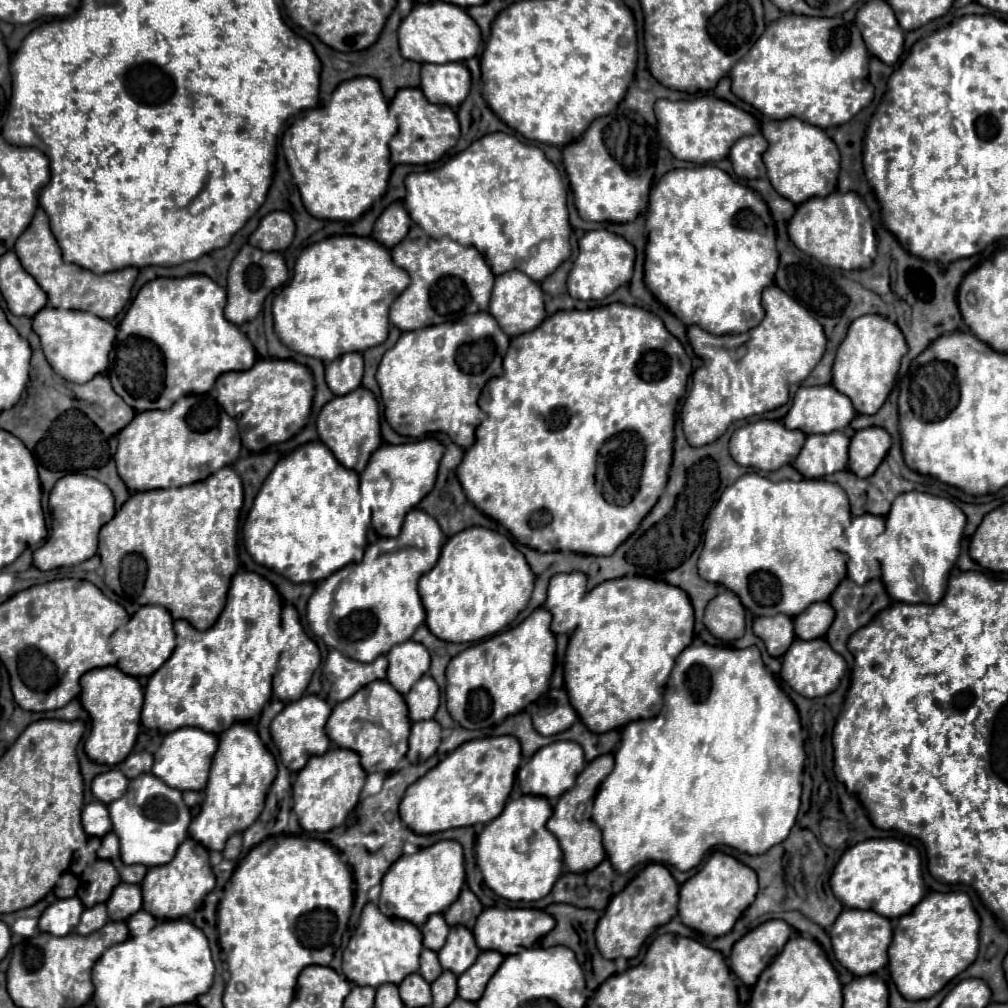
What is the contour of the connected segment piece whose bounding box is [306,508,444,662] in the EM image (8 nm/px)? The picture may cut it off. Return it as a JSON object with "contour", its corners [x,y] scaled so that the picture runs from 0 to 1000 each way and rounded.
{"contour":[[[407,506],[397,532],[367,540],[357,558],[349,558],[313,579],[304,609],[308,625],[325,641],[343,645],[339,649],[355,657],[369,657],[389,641],[407,635],[421,617],[415,575],[433,560],[438,540],[440,530],[435,518],[421,506]]]}

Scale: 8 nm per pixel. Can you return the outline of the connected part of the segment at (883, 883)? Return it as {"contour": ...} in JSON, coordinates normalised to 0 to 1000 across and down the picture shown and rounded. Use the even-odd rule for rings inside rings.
{"contour":[[[863,831],[841,841],[823,871],[825,885],[837,901],[867,903],[879,911],[893,911],[919,887],[911,843],[891,831]]]}

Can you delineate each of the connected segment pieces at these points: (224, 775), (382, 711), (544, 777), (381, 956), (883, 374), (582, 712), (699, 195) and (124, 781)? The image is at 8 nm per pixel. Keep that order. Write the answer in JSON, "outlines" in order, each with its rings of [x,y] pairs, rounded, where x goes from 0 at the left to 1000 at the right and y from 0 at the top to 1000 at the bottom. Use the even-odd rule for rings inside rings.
{"outlines":[[[[244,714],[232,716],[216,730],[216,744],[210,756],[206,780],[202,782],[202,796],[198,808],[190,813],[187,827],[206,843],[220,845],[224,833],[230,827],[238,827],[250,819],[250,815],[254,815],[262,802],[264,786],[270,780],[274,766],[274,752],[262,740],[254,722]]],[[[367,677],[365,681],[357,683],[349,692],[331,700],[325,712],[325,730],[327,734],[337,740],[351,744],[357,750],[359,762],[369,766],[389,766],[399,756],[405,744],[405,730],[407,730],[407,712],[405,700],[401,690],[389,683],[387,677]]],[[[554,734],[548,736],[540,742],[536,742],[524,758],[520,758],[514,766],[514,774],[518,778],[518,786],[520,788],[532,788],[532,790],[540,790],[544,794],[552,794],[556,788],[560,788],[562,784],[565,784],[571,776],[571,770],[575,768],[575,764],[579,764],[579,744],[573,736],[565,736],[565,734]]],[[[365,895],[359,903],[355,921],[341,942],[339,964],[347,974],[357,978],[373,980],[383,974],[397,976],[405,966],[415,962],[417,944],[419,944],[419,935],[415,919],[399,911],[385,911],[377,905],[377,901],[371,895]]],[[[871,312],[853,313],[843,321],[837,339],[831,343],[825,365],[825,383],[845,395],[845,401],[851,411],[869,411],[887,383],[887,375],[893,365],[893,355],[899,349],[899,337],[889,321]]],[[[627,571],[627,573],[609,573],[607,577],[597,577],[595,581],[587,583],[585,586],[582,586],[581,581],[581,591],[573,597],[571,609],[577,611],[577,613],[575,613],[573,623],[565,631],[565,637],[563,637],[563,643],[562,643],[560,675],[562,675],[562,687],[565,690],[565,698],[573,706],[575,714],[587,726],[597,728],[597,726],[603,726],[603,724],[617,722],[623,716],[633,714],[633,712],[647,712],[647,710],[651,710],[657,704],[657,698],[659,698],[659,681],[663,679],[665,667],[667,667],[667,663],[671,659],[671,653],[687,637],[687,631],[688,631],[688,605],[687,605],[683,589],[679,585],[675,585],[673,581],[667,581],[663,577],[655,577],[655,575],[649,575],[649,573],[631,573],[631,571]]],[[[692,165],[692,167],[675,167],[675,169],[667,169],[661,171],[655,181],[647,187],[645,192],[645,204],[641,208],[640,230],[643,232],[641,240],[641,260],[639,260],[639,280],[643,284],[643,288],[653,296],[659,304],[663,304],[663,308],[675,315],[681,323],[690,321],[696,327],[716,333],[716,331],[734,331],[740,329],[748,323],[752,323],[758,315],[758,306],[754,300],[756,288],[760,284],[768,282],[768,272],[772,266],[772,248],[770,248],[770,228],[768,228],[768,218],[762,210],[762,204],[758,202],[758,198],[754,196],[752,190],[744,188],[742,185],[726,179],[718,169],[710,167],[710,165]]],[[[107,764],[93,772],[91,786],[99,796],[109,798],[123,788],[125,780],[127,780],[127,772],[119,764]]]]}

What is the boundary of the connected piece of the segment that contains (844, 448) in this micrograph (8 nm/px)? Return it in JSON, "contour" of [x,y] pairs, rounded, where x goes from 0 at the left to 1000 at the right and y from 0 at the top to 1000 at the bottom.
{"contour":[[[837,429],[804,431],[788,456],[788,464],[798,474],[815,474],[837,466],[841,460],[843,435]]]}

